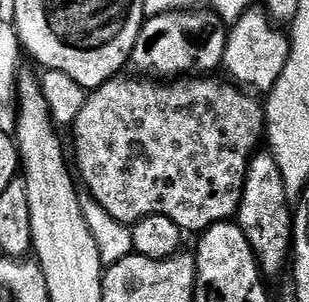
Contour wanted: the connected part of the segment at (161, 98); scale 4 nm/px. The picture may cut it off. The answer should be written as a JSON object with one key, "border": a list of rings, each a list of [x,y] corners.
{"border":[[[136,76],[137,78],[124,77],[110,78],[102,86],[96,87],[88,95],[86,102],[83,104],[82,111],[79,112],[78,118],[71,125],[73,142],[77,145],[77,162],[75,158],[75,164],[76,167],[77,164],[79,166],[77,170],[80,179],[82,176],[86,186],[89,188],[89,191],[87,191],[88,195],[93,197],[108,214],[115,216],[115,220],[126,224],[135,224],[147,216],[162,214],[171,220],[175,220],[175,224],[179,224],[182,232],[189,232],[189,230],[204,232],[217,222],[230,221],[237,211],[241,209],[241,197],[243,196],[245,181],[249,175],[250,161],[253,155],[258,153],[260,146],[257,145],[260,142],[262,145],[263,139],[267,134],[266,107],[263,105],[262,99],[260,102],[257,99],[260,97],[256,93],[250,92],[248,89],[234,84],[224,77],[221,77],[221,79],[213,78],[217,76],[185,76],[180,80],[165,81],[154,80],[149,76]]]}

